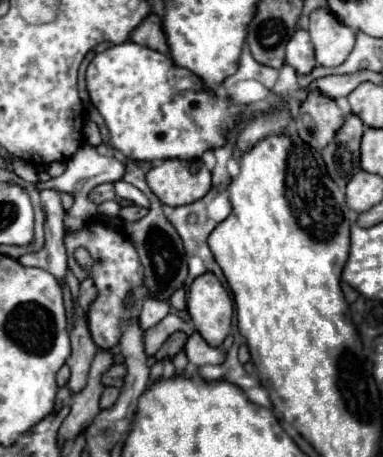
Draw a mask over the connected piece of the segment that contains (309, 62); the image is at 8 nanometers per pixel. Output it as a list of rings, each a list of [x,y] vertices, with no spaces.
[[[295,31],[295,35],[287,43],[287,65],[291,65],[299,75],[309,75],[315,69],[315,53],[313,43],[307,31]]]

